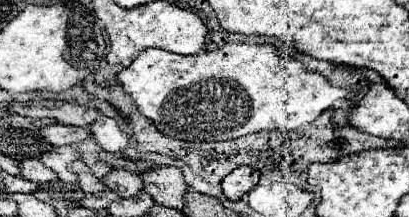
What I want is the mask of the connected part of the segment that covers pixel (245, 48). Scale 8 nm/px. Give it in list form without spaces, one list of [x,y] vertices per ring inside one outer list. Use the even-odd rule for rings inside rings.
[[[226,44],[212,52],[196,56],[178,56],[160,48],[144,50],[138,58],[118,74],[118,82],[138,104],[140,112],[150,118],[162,134],[190,142],[222,142],[254,134],[260,130],[296,130],[316,120],[336,100],[346,96],[346,90],[334,86],[322,74],[308,70],[300,60],[286,60],[274,44]]]

